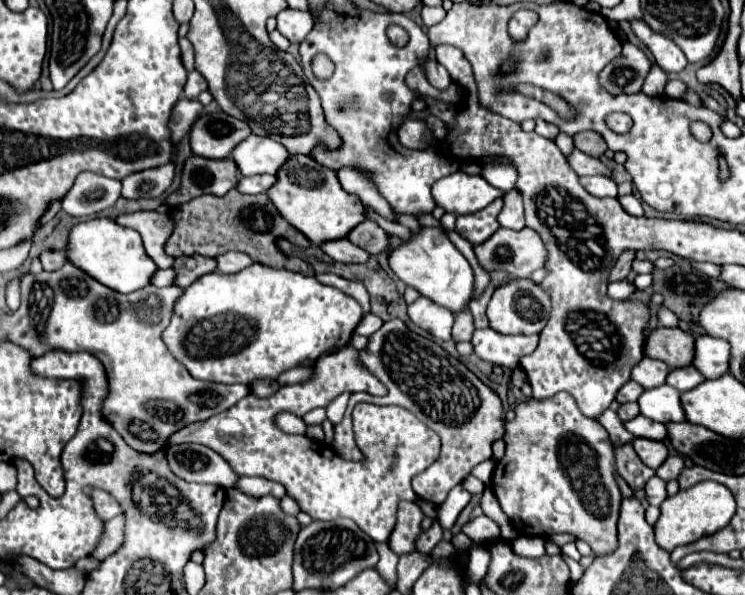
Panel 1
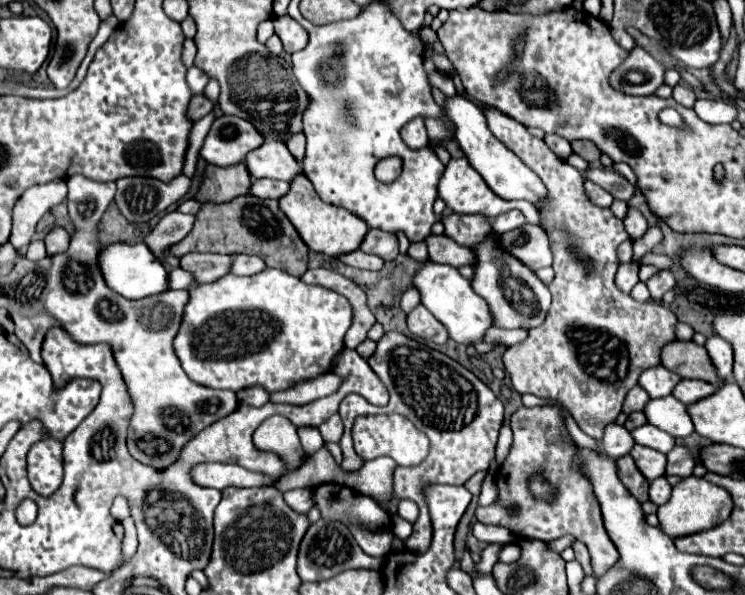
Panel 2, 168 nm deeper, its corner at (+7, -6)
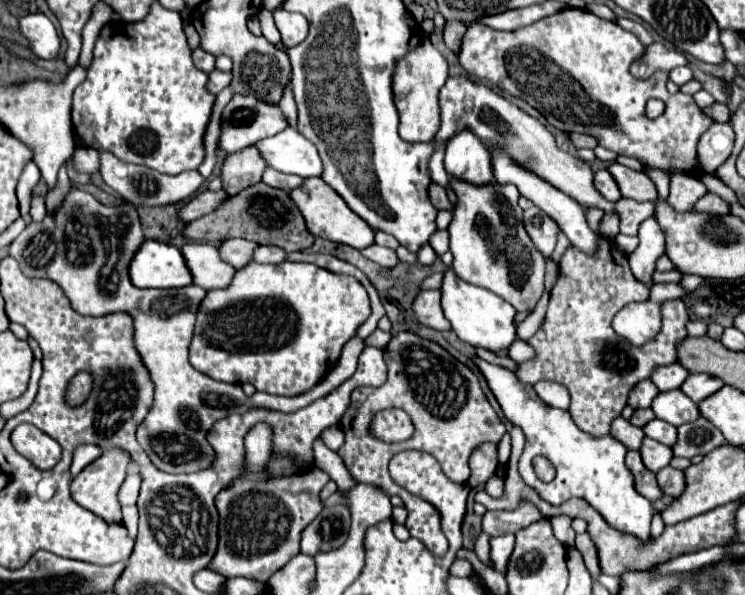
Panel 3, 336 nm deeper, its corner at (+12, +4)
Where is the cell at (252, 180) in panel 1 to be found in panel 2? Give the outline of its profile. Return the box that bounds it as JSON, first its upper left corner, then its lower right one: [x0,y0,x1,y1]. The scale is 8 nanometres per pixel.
[249,178,289,200]

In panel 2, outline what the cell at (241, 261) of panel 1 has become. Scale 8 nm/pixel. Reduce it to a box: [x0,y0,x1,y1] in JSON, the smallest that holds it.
[231,254,265,276]

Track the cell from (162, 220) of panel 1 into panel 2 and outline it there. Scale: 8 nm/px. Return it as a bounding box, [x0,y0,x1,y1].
[143,212,193,262]

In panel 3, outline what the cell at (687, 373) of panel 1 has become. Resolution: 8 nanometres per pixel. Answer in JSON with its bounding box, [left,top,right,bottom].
[682,374,724,404]

